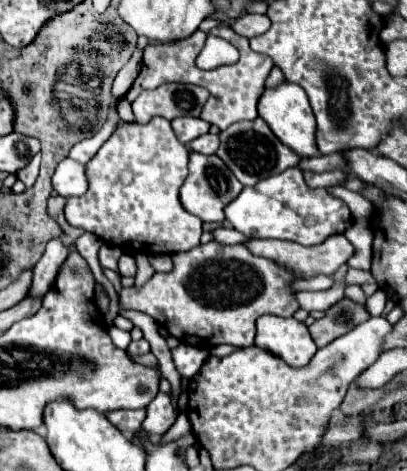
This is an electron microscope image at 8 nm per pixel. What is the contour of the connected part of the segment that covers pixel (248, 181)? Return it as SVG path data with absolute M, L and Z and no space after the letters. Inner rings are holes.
M255 118L251 122L235 122L221 132L219 140L221 146L217 150L217 156L229 166L229 170L237 176L243 186L255 186L259 180L275 176L291 166L297 166L301 160L295 152L291 152L277 140L277 136L271 132L263 118Z

